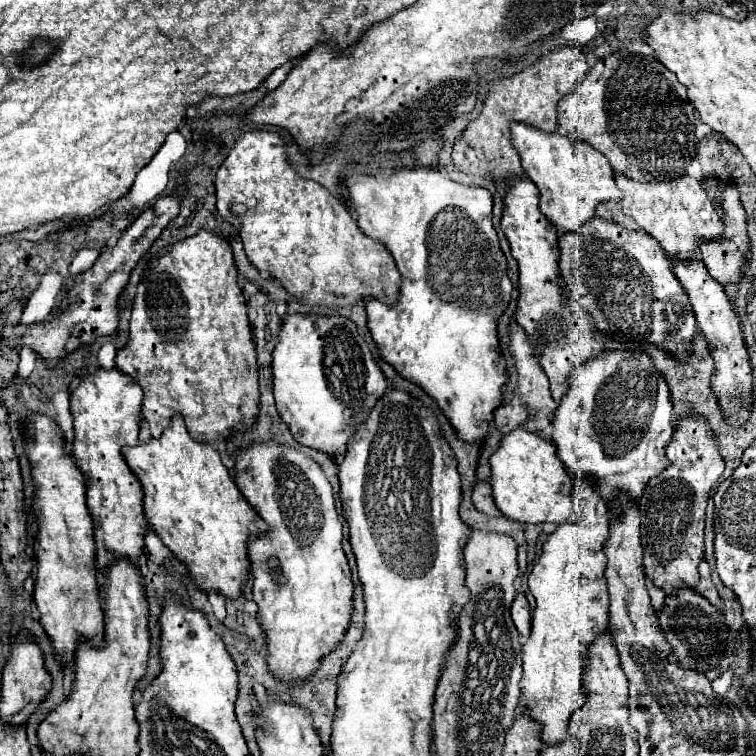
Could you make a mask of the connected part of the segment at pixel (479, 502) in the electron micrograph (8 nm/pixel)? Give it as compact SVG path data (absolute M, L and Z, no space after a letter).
M477 480L473 488L473 504L479 512L489 516L501 516L491 498L491 480Z

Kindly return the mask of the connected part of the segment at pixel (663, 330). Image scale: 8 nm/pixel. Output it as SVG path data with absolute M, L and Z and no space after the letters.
M591 218L581 230L559 234L559 272L565 278L571 300L593 316L593 322L601 332L611 336L643 334L647 342L671 350L679 358L687 356L691 338L697 334L697 320L683 286L673 274L667 254L663 254L659 242L655 242L647 232L631 232L617 222Z

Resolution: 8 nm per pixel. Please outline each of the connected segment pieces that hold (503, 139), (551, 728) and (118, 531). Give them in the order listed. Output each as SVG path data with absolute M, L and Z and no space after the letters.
M557 46L511 76L501 76L493 70L487 82L489 92L485 94L481 114L469 122L469 126L453 144L453 164L465 172L491 178L493 182L499 182L509 174L523 174L519 154L511 142L509 122L519 120L539 126L541 130L555 130L559 98L573 90L585 72L585 54L577 46Z
M591 476L579 478L575 486L575 504L581 506L583 514L573 524L559 524L553 534L549 534L543 544L541 556L537 558L529 574L529 590L535 596L535 612L531 618L531 636L523 646L523 678L521 678L521 706L541 724L543 742L561 742L567 738L567 718L583 704L583 658L587 646L599 636L599 632L609 622L609 594L603 570L607 558L603 554L603 544L609 532L607 500L595 490L595 480Z
M97 368L93 374L81 378L69 402L75 432L73 458L87 482L87 508L93 518L97 568L103 572L103 566L107 566L111 558L119 558L119 554L127 554L127 558L137 562L137 556L145 552L143 534L147 530L141 504L143 490L139 490L135 474L131 474L127 462L123 462L121 448L139 442L143 390L135 378L117 368Z

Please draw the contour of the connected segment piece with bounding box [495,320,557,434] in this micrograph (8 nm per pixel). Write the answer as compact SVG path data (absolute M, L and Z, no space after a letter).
M517 320L509 322L509 352L515 360L515 368L517 368L517 388L513 394L513 400L509 404L503 404L495 410L495 424L503 434L509 434L511 430L523 428L523 430L541 430L545 428L551 420L551 414L557 408L557 402L551 398L549 392L549 380L547 374L543 372L543 368L539 366L539 348L537 344L527 338L525 330L517 324Z

